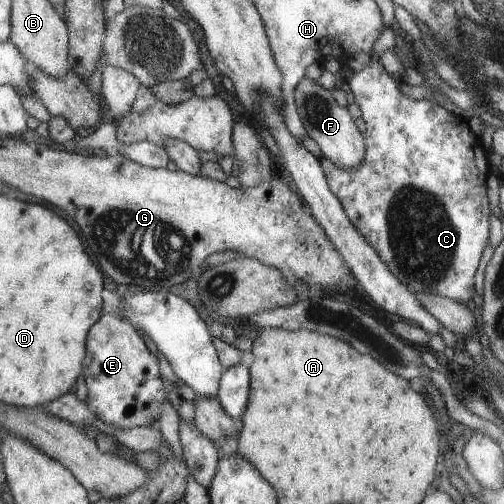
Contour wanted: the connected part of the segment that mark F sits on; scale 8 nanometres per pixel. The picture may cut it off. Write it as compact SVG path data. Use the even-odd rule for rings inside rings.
M303 76L295 88L295 100L307 136L316 142L323 158L341 169L351 170L358 167L365 152L362 134L353 125L353 118L346 107L335 103L332 91L321 87L315 79Z

